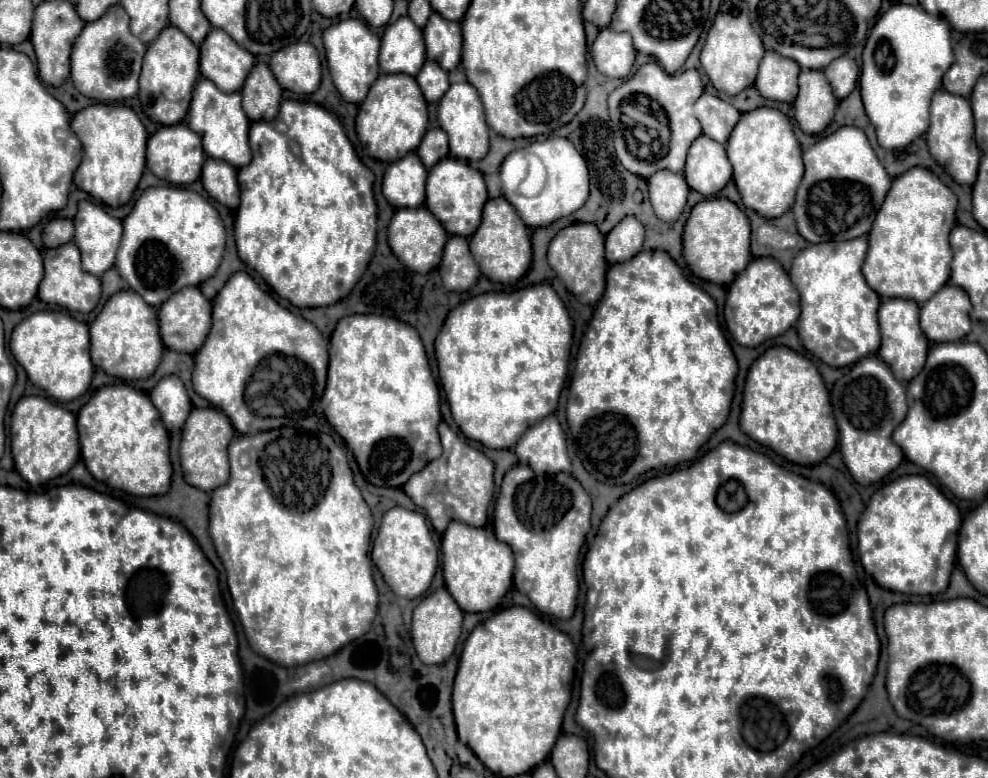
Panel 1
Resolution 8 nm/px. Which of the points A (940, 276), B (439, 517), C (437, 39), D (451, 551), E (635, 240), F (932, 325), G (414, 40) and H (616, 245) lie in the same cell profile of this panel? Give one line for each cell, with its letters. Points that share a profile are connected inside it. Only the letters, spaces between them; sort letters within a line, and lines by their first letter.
A
B
C
D
E H
F
G

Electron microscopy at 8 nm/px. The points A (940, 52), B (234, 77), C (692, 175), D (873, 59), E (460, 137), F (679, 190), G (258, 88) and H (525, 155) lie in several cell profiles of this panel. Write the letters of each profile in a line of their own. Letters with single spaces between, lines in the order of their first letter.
A D
B
C
E
F
G
H

